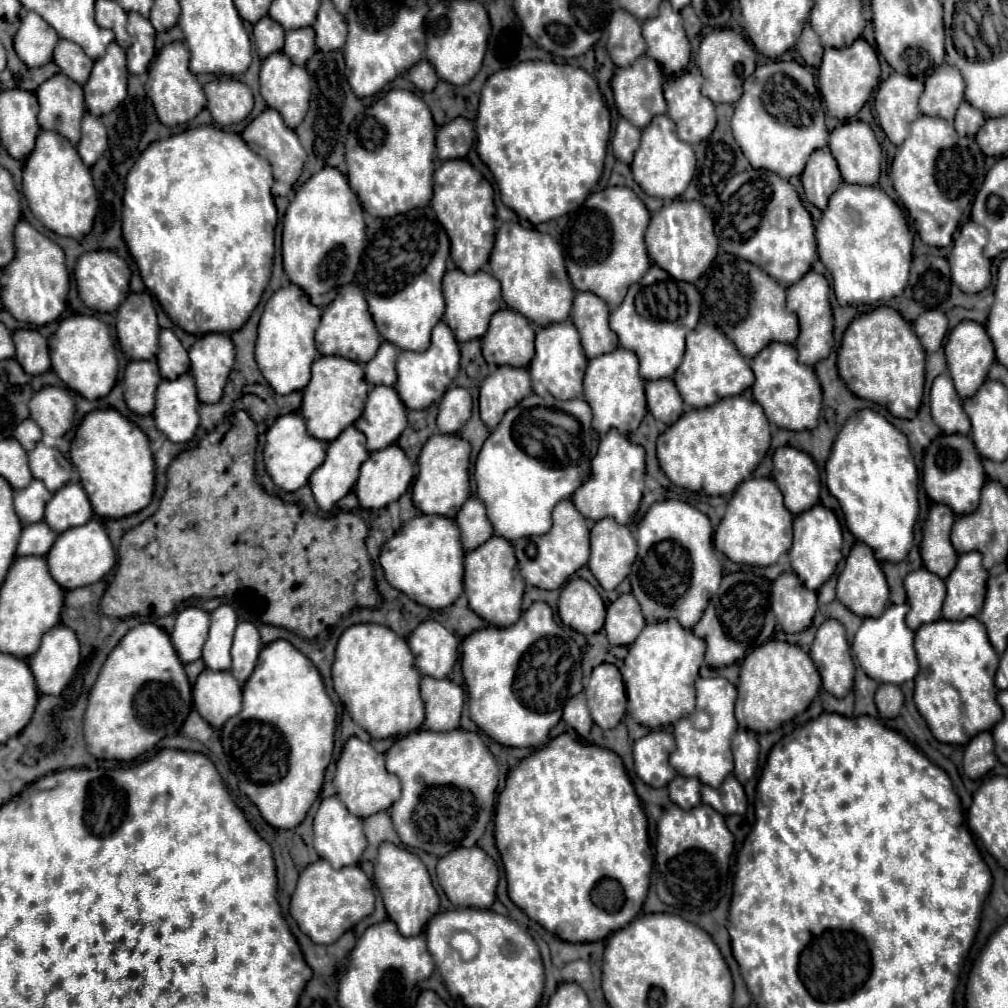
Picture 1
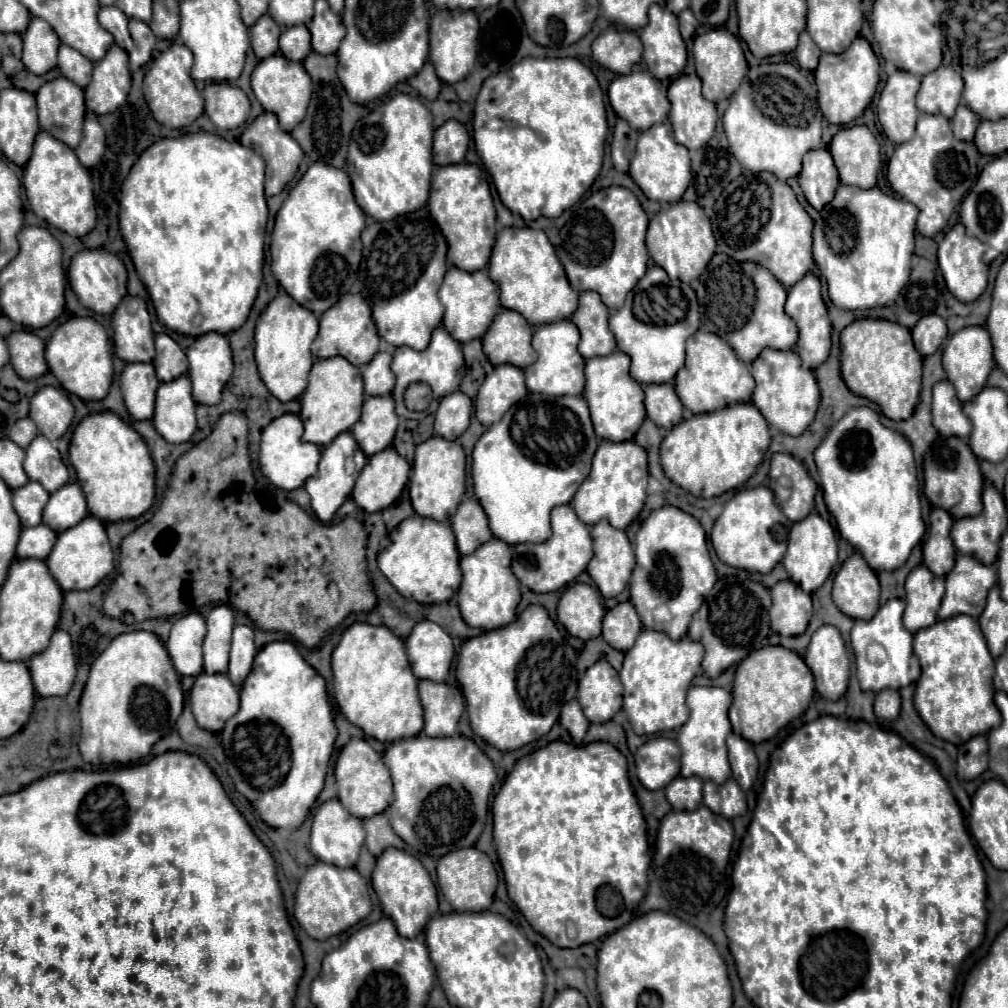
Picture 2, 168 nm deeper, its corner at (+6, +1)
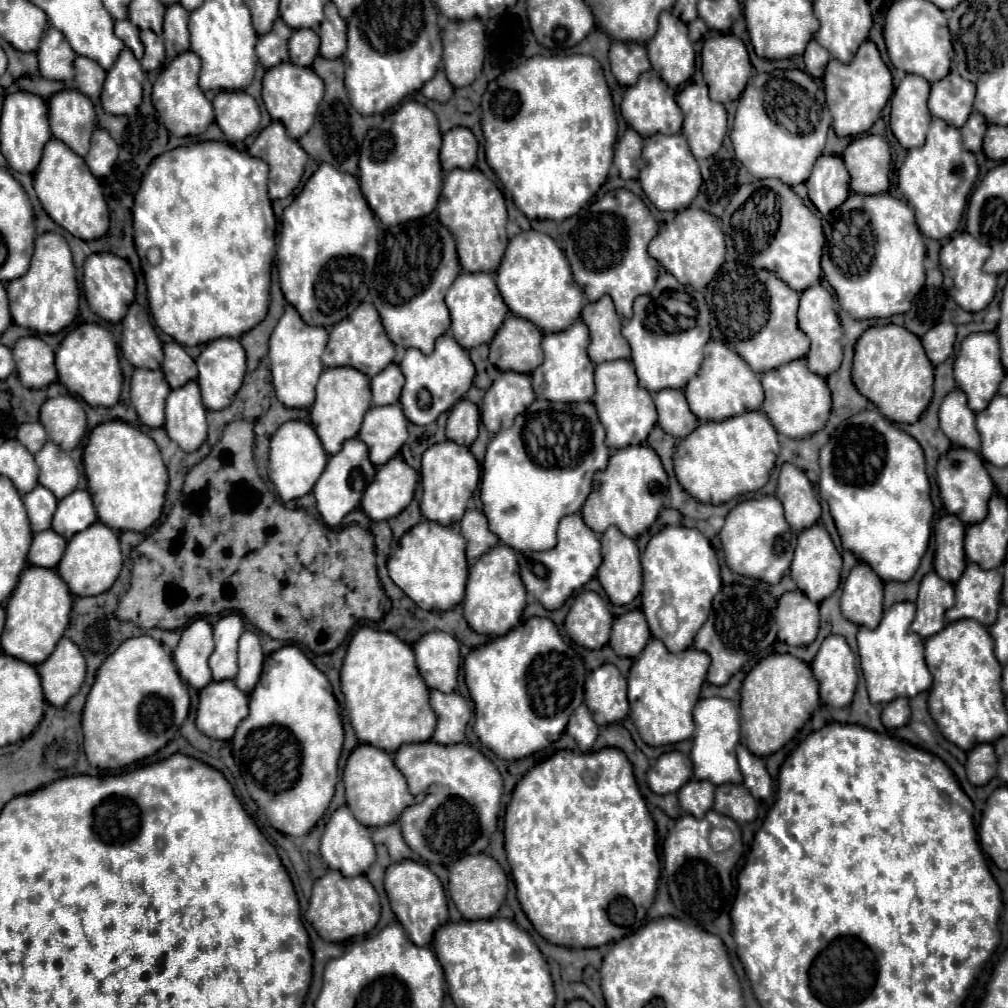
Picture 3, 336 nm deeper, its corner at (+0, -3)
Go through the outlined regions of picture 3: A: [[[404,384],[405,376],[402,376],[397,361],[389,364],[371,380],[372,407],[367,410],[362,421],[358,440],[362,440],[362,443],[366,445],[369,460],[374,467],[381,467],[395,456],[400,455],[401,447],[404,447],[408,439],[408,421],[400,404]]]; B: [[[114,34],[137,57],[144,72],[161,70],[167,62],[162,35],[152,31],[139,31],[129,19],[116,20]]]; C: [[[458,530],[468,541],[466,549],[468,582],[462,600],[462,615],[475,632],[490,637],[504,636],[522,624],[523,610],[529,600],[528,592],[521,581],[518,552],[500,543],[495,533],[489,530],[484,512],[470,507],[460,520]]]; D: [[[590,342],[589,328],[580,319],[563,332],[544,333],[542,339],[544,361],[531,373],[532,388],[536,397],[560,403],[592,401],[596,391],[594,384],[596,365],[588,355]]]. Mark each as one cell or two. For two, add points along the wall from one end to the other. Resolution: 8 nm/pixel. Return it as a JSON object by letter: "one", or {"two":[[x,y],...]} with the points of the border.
{"A":{"two":[[399,401],[386,405],[372,405]]},"B":{"two":[[140,31],[139,37],[143,45],[141,60]]},"C":{"two":[[499,543],[488,549],[477,559],[469,562]]},"D":"one"}

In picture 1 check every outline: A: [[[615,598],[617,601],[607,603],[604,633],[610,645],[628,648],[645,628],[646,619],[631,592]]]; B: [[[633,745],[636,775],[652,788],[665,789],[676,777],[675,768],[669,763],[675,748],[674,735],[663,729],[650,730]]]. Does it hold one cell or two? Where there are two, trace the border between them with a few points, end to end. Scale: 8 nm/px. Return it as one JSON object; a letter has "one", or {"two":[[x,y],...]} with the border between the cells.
{"A":"one","B":"one"}

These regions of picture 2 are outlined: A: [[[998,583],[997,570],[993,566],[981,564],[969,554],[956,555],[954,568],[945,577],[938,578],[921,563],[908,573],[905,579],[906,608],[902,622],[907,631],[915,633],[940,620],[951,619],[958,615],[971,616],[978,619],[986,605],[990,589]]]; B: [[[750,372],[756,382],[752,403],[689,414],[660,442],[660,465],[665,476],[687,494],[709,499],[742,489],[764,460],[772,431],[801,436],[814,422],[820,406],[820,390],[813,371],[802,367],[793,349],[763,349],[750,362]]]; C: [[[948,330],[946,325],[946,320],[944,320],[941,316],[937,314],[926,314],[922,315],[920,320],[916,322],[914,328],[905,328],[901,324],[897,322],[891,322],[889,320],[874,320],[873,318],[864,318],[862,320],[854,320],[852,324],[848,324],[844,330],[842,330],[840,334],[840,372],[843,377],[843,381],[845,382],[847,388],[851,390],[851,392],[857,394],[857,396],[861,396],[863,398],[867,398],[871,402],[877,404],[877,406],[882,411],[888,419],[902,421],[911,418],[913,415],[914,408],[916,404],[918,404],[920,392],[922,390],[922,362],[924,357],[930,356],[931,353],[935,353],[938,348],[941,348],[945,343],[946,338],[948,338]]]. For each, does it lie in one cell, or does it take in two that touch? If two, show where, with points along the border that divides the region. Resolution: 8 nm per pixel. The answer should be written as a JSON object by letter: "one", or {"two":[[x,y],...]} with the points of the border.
{"A":{"two":[[944,577],[943,595],[937,611],[938,618]]},"B":{"two":[[752,402],[762,413],[766,424],[772,430]]},"C":{"two":[[910,328],[909,331],[913,345],[916,351],[923,357]]}}

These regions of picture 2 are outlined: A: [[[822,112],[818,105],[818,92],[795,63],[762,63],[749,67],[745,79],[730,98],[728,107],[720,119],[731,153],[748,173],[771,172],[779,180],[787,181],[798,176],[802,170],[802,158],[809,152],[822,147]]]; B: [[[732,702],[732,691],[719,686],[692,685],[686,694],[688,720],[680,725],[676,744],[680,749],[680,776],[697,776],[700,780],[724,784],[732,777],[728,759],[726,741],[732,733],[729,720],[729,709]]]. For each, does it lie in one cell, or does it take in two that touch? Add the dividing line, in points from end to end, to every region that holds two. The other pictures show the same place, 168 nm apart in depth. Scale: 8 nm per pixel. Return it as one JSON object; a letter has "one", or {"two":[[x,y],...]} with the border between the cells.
{"A":"one","B":"one"}

